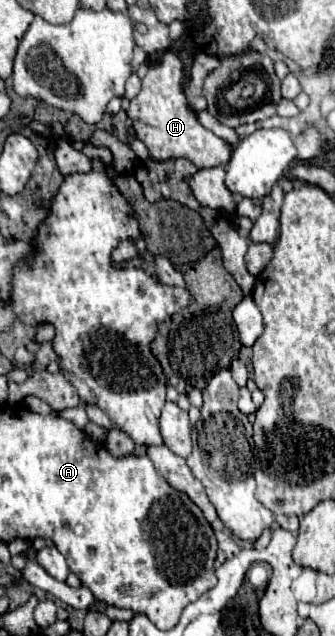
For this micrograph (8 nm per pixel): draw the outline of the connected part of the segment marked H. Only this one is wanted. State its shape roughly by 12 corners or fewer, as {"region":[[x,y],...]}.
{"region":[[164,52],[130,100],[154,162],[226,166],[232,146],[206,130]]}

